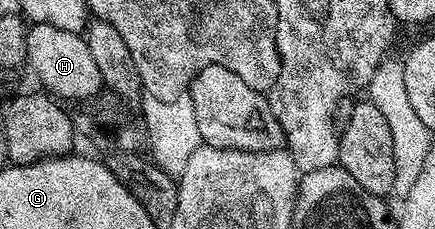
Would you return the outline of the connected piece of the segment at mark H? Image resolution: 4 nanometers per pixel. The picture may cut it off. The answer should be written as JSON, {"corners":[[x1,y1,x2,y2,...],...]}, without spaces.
{"corners":[[34,23,25,33,25,59,28,67,33,67,37,80,48,95,58,101,92,100,102,91,101,75,95,66,95,58,91,58,91,50,87,46,84,35,71,30,59,30,59,26]]}

